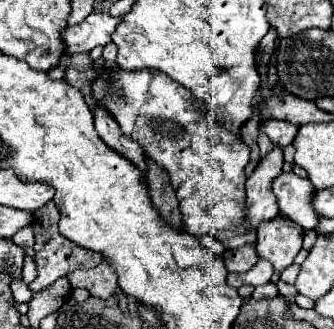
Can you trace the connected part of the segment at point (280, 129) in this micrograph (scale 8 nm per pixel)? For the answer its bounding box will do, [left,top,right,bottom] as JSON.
[263,119,299,147]

